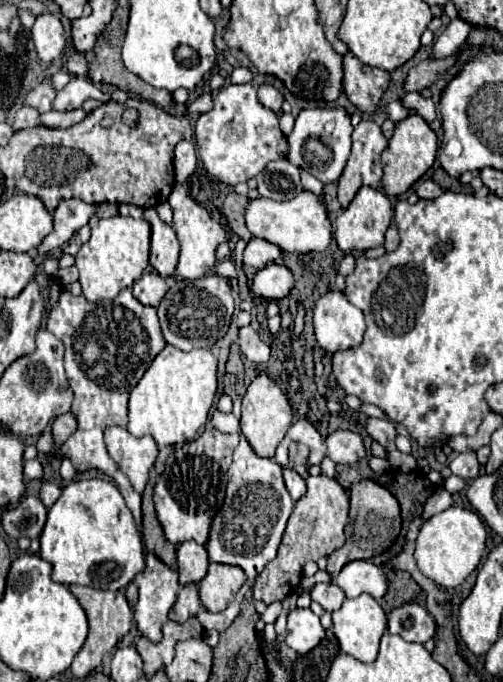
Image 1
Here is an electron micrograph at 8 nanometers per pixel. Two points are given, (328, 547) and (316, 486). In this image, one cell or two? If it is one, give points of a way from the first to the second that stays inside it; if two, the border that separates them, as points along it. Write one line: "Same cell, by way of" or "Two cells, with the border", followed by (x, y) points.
Same cell, by way of (322, 516)

